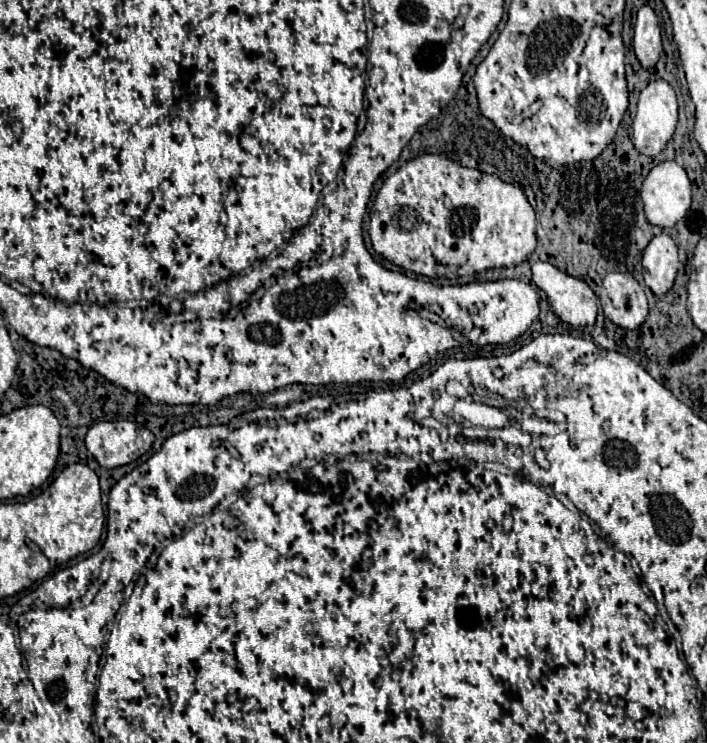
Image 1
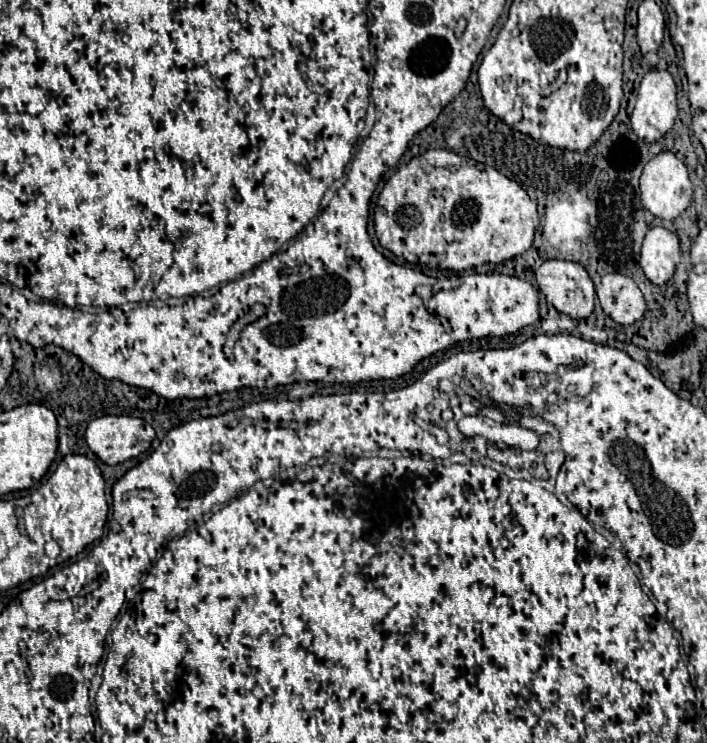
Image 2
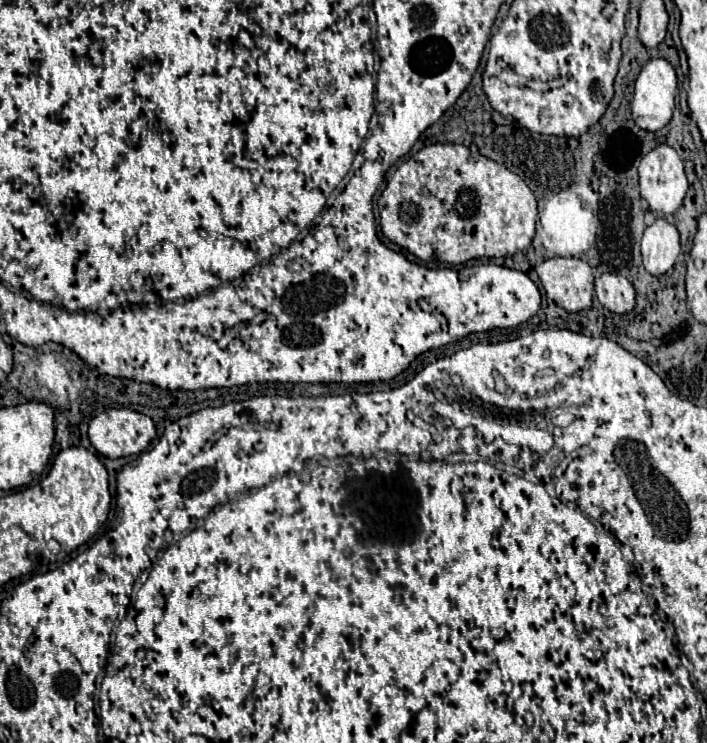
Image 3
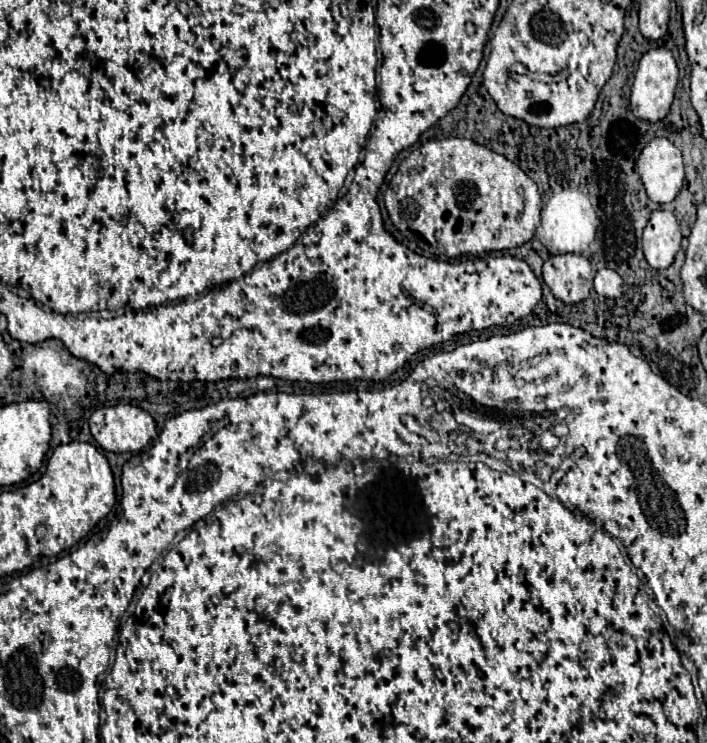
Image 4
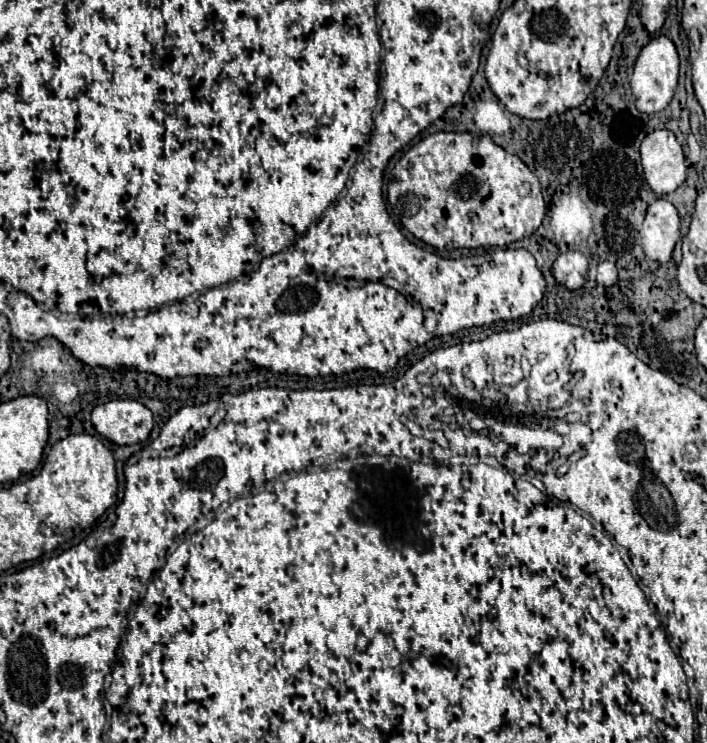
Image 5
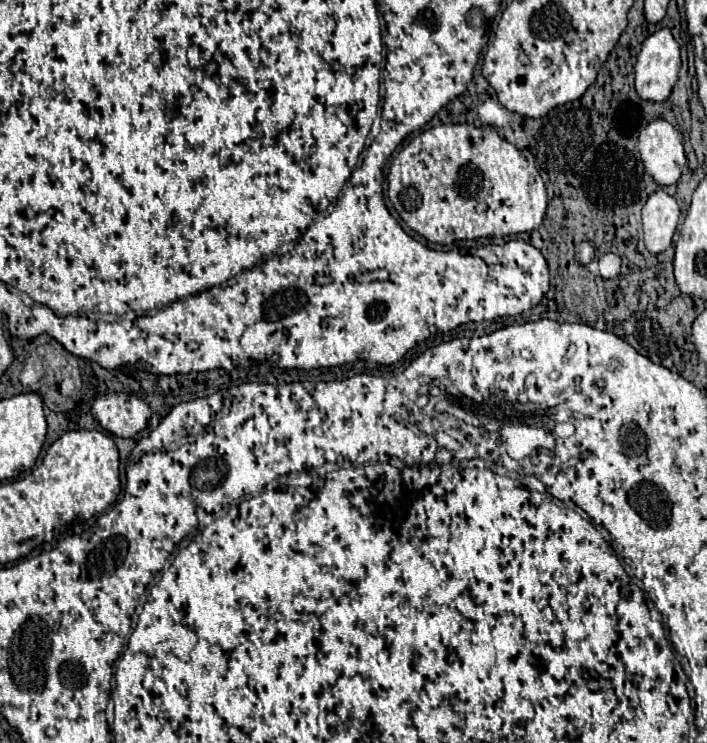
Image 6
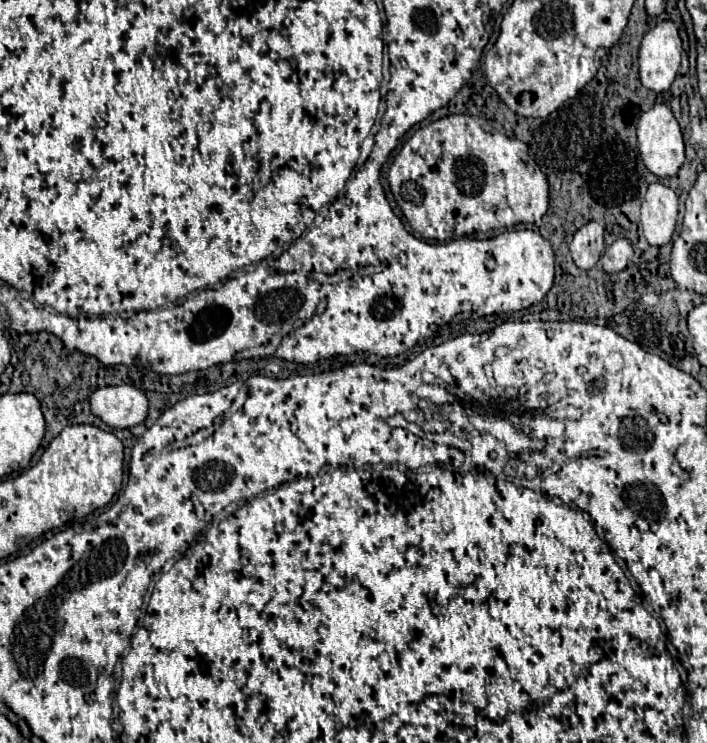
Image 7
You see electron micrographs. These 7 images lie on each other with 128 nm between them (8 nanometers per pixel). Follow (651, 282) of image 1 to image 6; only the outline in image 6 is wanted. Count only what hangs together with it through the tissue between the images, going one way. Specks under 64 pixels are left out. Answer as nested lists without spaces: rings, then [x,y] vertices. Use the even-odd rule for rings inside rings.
[[[662,188],[650,194],[648,202],[642,208],[642,226],[646,248],[652,254],[660,254],[672,244],[678,218],[680,208],[674,196],[670,196]]]

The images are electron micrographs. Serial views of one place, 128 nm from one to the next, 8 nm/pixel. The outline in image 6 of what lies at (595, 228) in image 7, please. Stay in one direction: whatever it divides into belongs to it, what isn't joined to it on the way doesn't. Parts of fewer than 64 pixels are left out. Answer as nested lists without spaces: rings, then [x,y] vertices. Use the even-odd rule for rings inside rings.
[[[584,240],[576,246],[576,262],[578,264],[590,264],[592,260],[596,258],[596,250],[594,250],[594,244],[590,240]],[[608,252],[608,254],[602,254],[600,260],[600,276],[602,278],[616,278],[620,274],[620,264],[622,264],[622,258],[614,252]]]

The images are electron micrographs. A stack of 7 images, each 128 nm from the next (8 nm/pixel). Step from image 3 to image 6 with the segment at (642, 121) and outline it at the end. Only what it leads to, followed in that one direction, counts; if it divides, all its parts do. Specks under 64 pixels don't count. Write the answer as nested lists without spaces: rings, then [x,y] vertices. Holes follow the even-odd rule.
[[[660,28],[642,42],[634,72],[640,98],[660,102],[670,96],[680,72],[680,46],[670,28]]]

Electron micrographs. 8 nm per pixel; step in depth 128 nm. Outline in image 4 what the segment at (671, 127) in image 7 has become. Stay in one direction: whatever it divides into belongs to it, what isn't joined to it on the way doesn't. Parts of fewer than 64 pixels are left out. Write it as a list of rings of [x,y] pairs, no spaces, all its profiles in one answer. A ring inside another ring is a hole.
[[[654,138],[638,158],[638,172],[652,202],[672,202],[684,184],[682,152],[668,138]]]

